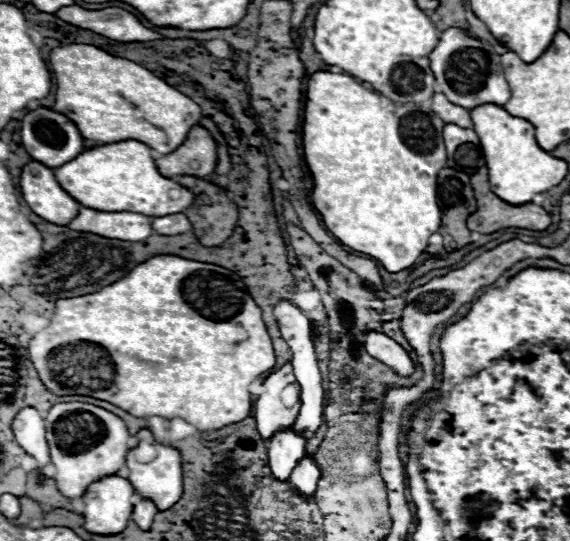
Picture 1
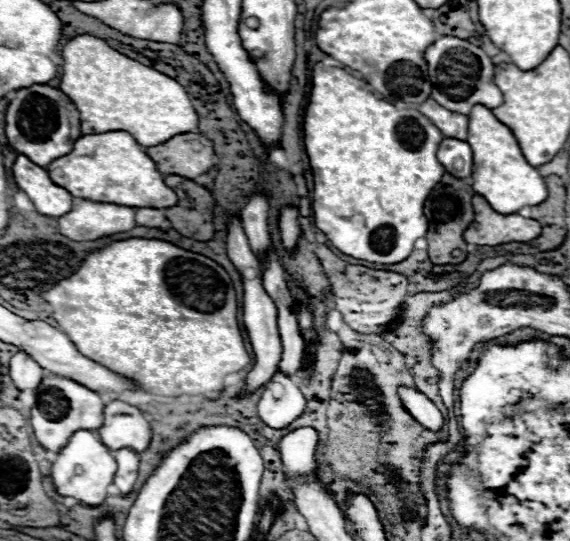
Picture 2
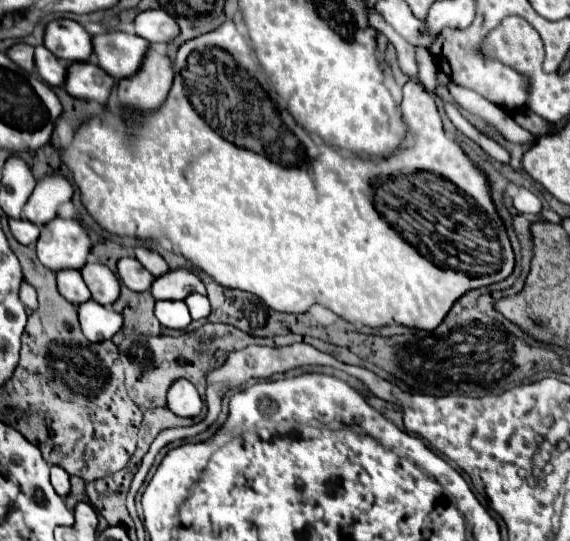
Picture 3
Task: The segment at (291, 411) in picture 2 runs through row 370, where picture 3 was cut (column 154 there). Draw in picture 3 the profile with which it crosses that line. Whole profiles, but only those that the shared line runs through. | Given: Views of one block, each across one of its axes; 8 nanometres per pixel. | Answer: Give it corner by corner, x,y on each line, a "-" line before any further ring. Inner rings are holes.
122,258
118,262
118,276
134,292
150,290
152,282
156,280
156,276
152,276
144,266
140,266
136,258

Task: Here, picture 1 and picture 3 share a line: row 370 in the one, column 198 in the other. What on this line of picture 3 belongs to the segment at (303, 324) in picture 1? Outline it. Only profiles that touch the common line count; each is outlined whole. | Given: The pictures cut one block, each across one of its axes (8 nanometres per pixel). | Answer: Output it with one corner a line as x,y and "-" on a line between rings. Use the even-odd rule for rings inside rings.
192,294
192,296
188,296
184,302
188,304
190,314
192,314
194,320
208,318
208,314
210,314
210,302
208,302
206,296
202,296
202,294

